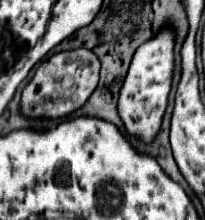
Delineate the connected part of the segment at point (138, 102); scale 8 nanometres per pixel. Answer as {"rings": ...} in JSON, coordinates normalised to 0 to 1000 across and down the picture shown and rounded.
{"rings":[[[795,114],[766,168],[737,168],[668,223],[668,241],[649,250],[629,332],[580,414],[580,468],[571,468],[580,532],[620,605],[707,650],[737,650],[766,623],[815,468],[824,468],[824,414],[834,414],[844,332],[854,332],[844,214],[854,214],[854,132],[844,114]]]}

